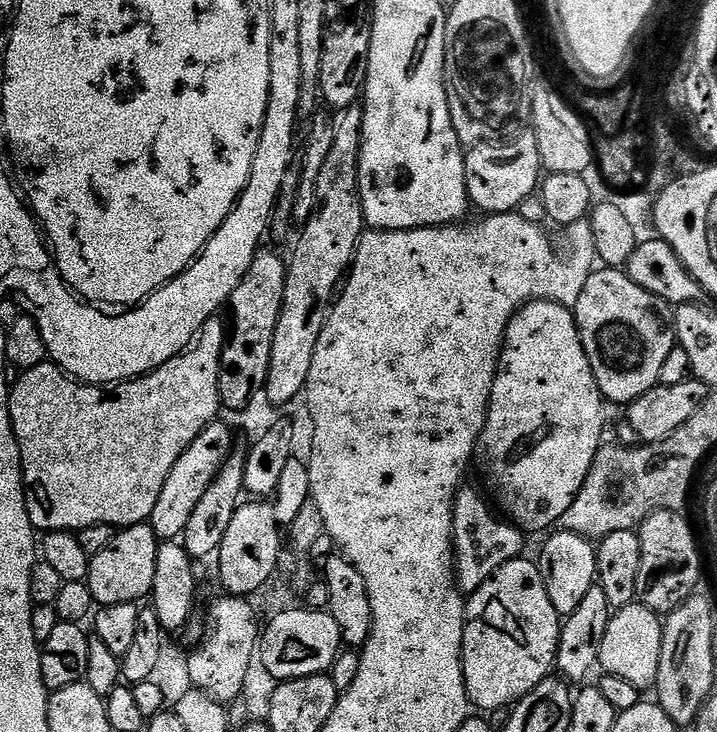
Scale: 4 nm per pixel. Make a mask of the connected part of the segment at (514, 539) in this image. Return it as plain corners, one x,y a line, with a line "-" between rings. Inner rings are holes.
468,486
461,487
452,503
452,550
456,583
464,594
477,592
499,568
506,566
506,562
517,559
523,553
520,551
524,548
525,533
497,515
493,505
489,504

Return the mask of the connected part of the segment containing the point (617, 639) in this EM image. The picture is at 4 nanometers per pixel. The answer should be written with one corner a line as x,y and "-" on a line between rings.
633,602
613,611
612,620
606,626
606,634
602,638
599,667
604,672
618,674
618,678
626,678
626,682
634,682
634,686
641,690
651,689
656,682
658,662
664,649
663,633
661,617
649,610
645,604

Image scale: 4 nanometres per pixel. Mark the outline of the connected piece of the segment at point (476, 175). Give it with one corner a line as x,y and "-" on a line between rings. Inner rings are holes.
525,134
509,144
496,143
471,145
464,158
469,201
475,207
477,204
484,214
517,211
520,203
537,191
542,180
542,165
535,136

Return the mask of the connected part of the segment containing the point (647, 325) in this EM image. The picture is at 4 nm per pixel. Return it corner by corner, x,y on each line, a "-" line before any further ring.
601,267
599,271
589,271
586,286
582,286
582,295
578,297
574,309
576,325
582,338
582,346
586,350
586,358
590,358
594,378
605,401
612,403
613,400
619,406
627,406
660,383
662,366
676,344
674,324
664,301
642,290
642,286
630,279
627,271
606,267

